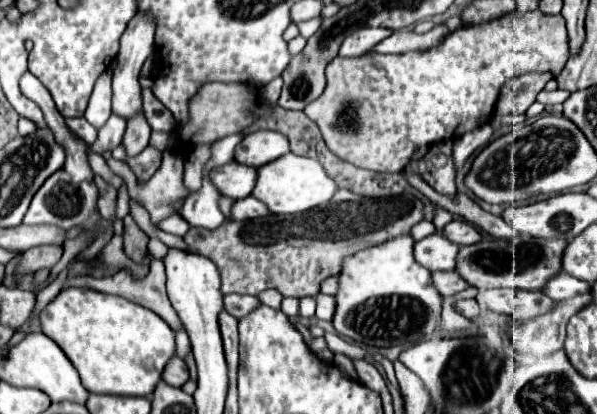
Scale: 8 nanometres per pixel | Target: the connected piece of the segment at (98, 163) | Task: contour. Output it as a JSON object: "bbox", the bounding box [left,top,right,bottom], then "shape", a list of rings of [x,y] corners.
{"bbox":[88,148,123,191],"shape":[[[88,148],[88,161],[94,174],[100,175],[106,182],[115,186],[117,191],[123,183],[123,179],[115,175],[107,166],[103,156],[94,153],[91,148]]]}

